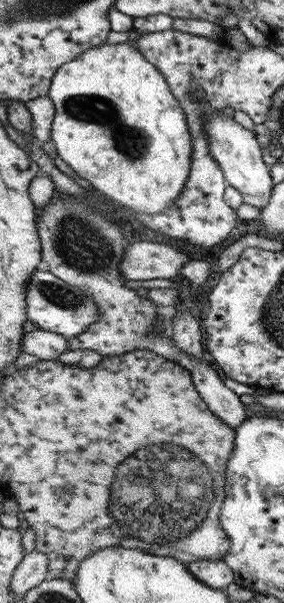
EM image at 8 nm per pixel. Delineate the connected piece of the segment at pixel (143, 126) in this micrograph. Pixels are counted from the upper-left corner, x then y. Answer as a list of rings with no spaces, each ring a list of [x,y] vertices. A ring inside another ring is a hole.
[[[127,42],[98,45],[69,64],[61,65],[52,78],[48,97],[56,109],[51,140],[58,157],[86,179],[102,199],[143,215],[164,213],[176,203],[192,167],[194,145],[188,117],[173,97],[167,79],[135,46]]]

